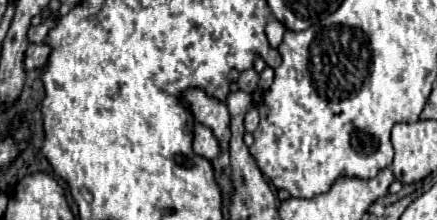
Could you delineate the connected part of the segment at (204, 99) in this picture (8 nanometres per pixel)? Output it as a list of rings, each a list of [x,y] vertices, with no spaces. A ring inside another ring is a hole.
[[[189,89],[183,95],[183,99],[189,103],[195,119],[213,131],[215,139],[219,141],[221,151],[227,151],[229,139],[231,139],[227,107],[223,103],[219,103],[217,99],[205,95],[201,89]]]

